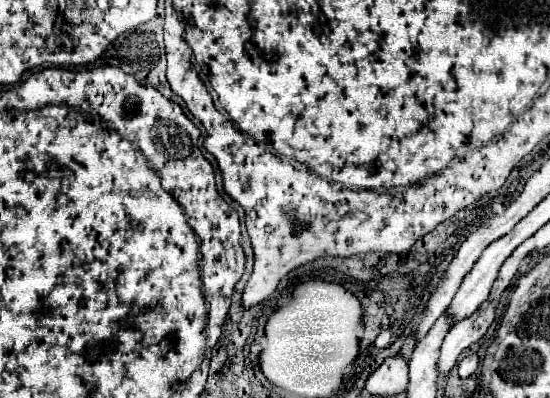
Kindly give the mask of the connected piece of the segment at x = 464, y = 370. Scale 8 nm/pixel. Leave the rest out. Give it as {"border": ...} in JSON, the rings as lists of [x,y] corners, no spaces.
{"border":[[[476,354],[466,356],[466,358],[458,364],[458,374],[460,374],[460,378],[470,378],[470,376],[476,372],[478,364],[480,364],[480,360],[478,360]]]}

